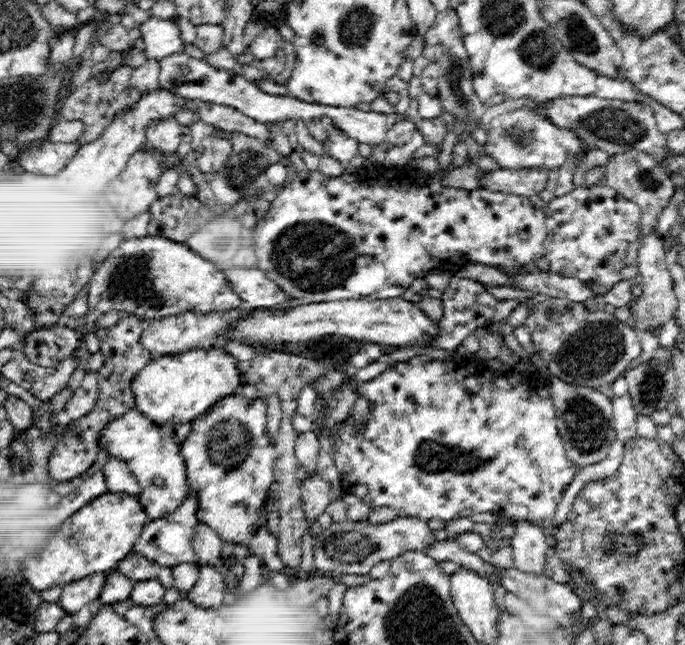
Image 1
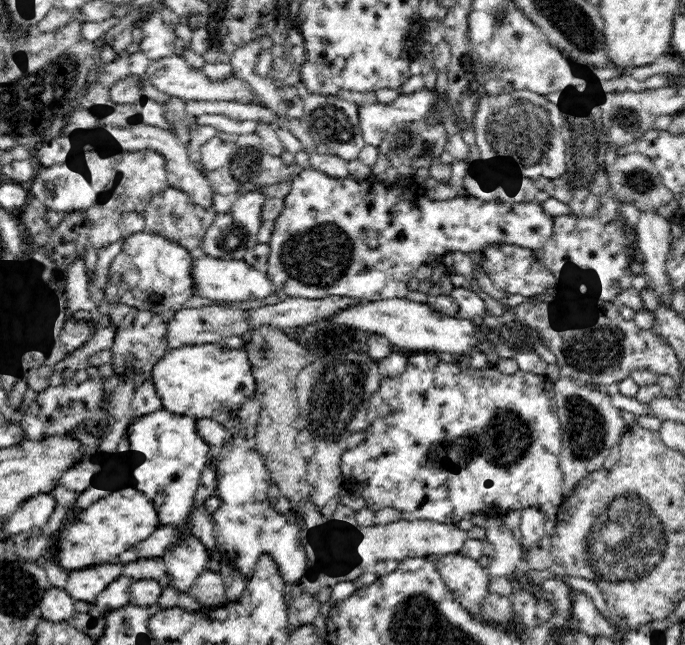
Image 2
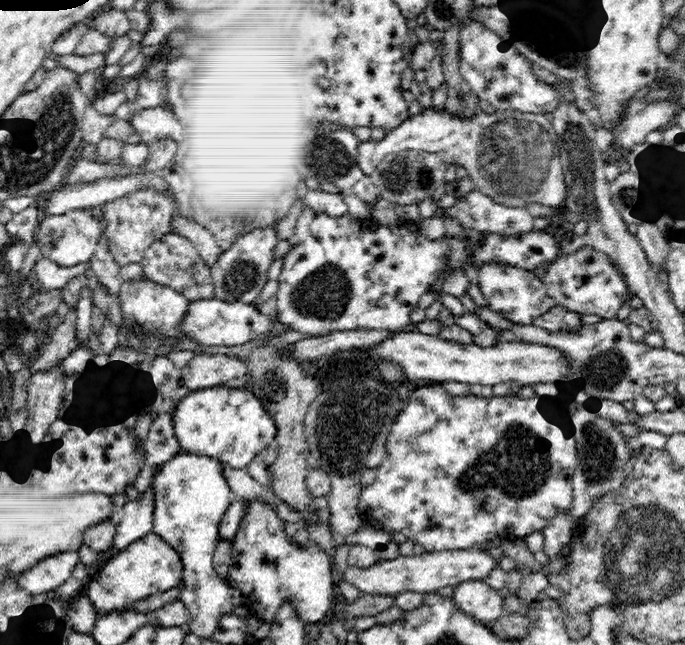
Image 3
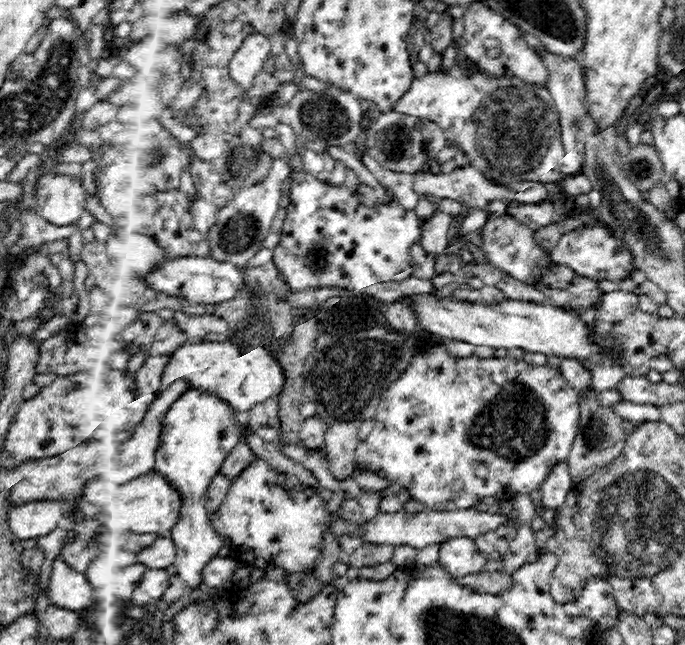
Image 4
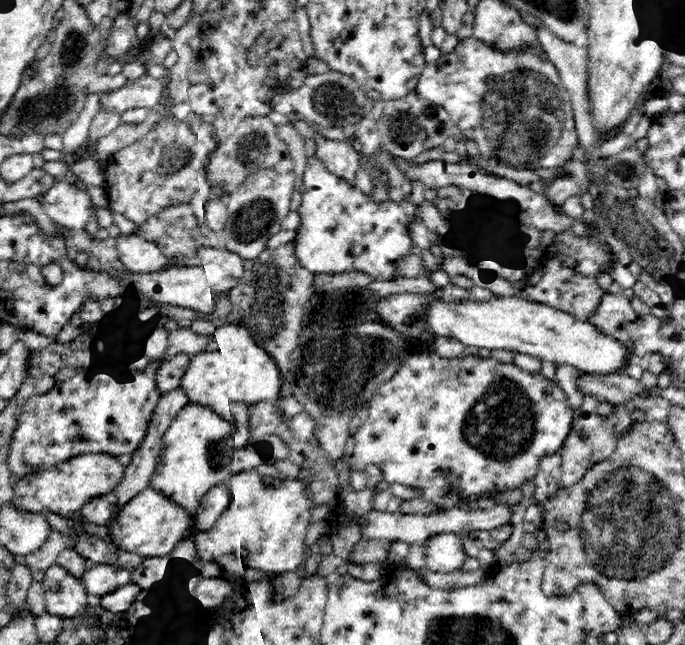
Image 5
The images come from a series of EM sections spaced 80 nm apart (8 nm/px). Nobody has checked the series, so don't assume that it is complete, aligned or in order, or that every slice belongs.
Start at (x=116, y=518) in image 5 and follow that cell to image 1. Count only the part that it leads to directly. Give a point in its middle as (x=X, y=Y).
(x=94, y=540)

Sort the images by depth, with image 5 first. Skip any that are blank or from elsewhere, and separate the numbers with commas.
5, 4, 3, 2, 1

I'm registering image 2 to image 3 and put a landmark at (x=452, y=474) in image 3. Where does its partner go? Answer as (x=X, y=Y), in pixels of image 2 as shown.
(x=438, y=444)

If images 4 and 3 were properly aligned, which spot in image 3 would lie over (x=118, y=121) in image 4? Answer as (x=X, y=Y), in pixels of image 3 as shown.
(x=120, y=160)

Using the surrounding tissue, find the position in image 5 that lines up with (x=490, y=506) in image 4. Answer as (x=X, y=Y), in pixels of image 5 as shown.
(x=478, y=506)

